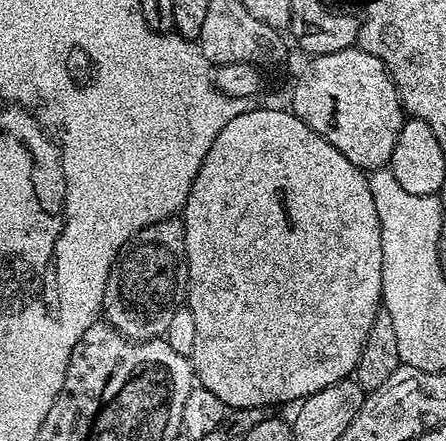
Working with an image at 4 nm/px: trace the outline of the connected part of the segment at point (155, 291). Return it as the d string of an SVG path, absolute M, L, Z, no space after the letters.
M171 216L162 222L145 226L126 243L125 250L119 254L110 270L106 295L102 301L105 321L131 340L161 339L172 321L172 316L187 301L189 280L181 217Z

